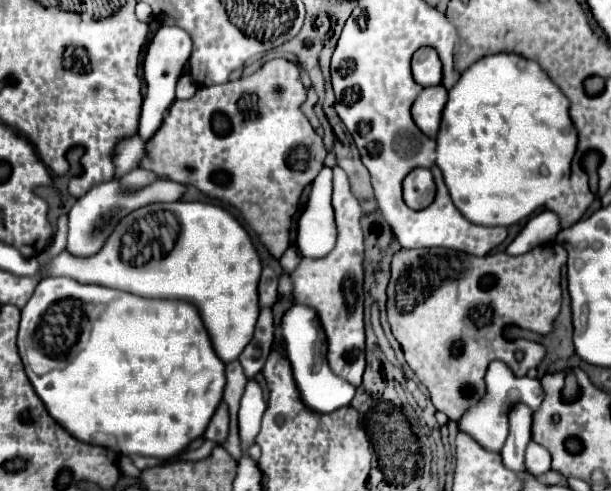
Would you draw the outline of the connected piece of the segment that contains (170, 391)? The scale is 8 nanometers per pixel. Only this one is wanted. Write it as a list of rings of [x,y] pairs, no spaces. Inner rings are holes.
[[[43,278],[27,306],[21,310],[21,328],[19,328],[19,338],[17,338],[19,354],[25,364],[25,372],[37,392],[37,396],[43,400],[47,412],[77,440],[87,442],[87,444],[97,444],[115,450],[117,454],[139,454],[139,456],[155,456],[155,458],[171,458],[177,452],[181,452],[189,442],[199,438],[211,416],[215,414],[221,398],[223,398],[223,388],[225,388],[225,364],[221,358],[217,358],[211,338],[203,326],[199,310],[185,302],[185,300],[153,300],[153,298],[141,298],[129,292],[121,292],[115,288],[105,288],[105,286],[93,286],[93,284],[79,284],[73,278]],[[31,350],[51,358],[55,364],[45,372],[45,374],[35,374],[29,364],[29,354]]]

